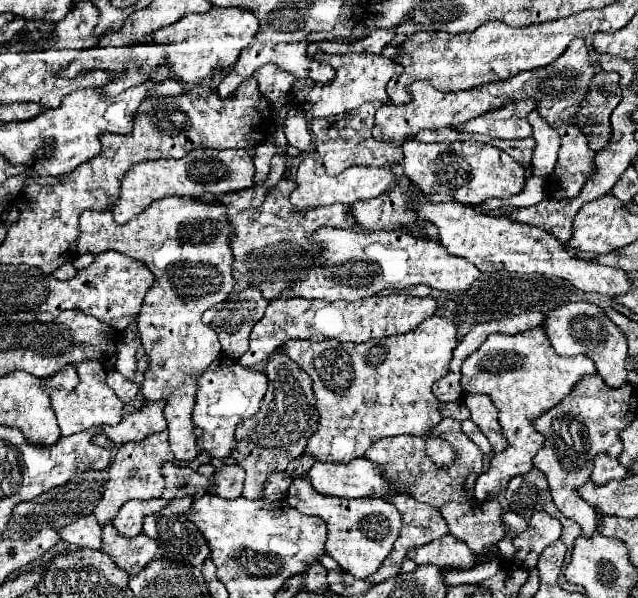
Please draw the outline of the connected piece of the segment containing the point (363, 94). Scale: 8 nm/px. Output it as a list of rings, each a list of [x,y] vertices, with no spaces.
[[[317,52],[313,59],[319,63],[329,64],[335,68],[335,78],[327,84],[321,84],[321,118],[337,116],[345,110],[355,110],[363,102],[387,102],[385,86],[387,82],[403,72],[399,64],[395,64],[391,58],[385,58],[381,54],[325,54]]]

